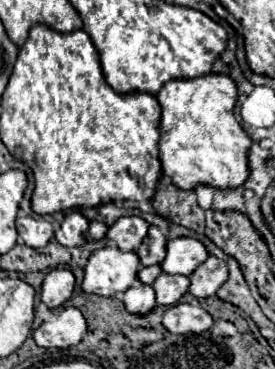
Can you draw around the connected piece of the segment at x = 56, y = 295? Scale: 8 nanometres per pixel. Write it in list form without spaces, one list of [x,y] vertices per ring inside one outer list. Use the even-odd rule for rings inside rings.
[[[52,269],[42,283],[40,299],[50,307],[58,309],[66,299],[70,299],[74,289],[74,275],[68,269]]]

